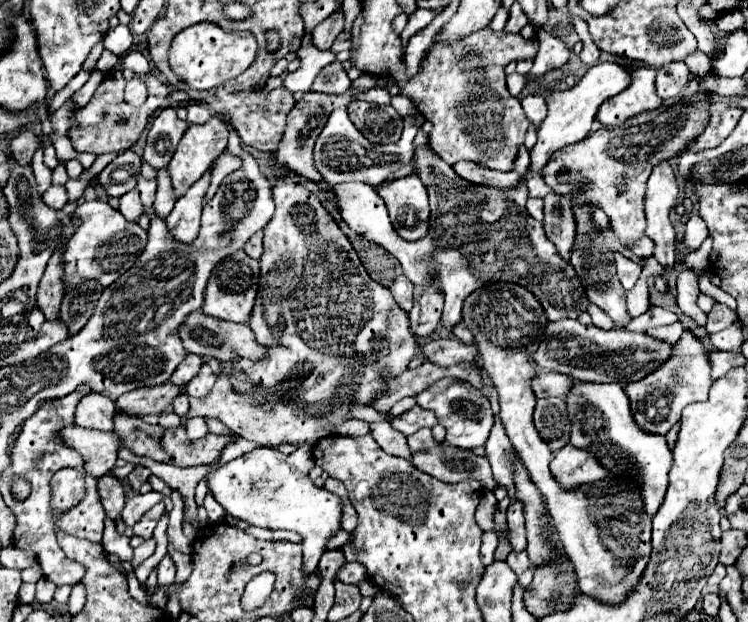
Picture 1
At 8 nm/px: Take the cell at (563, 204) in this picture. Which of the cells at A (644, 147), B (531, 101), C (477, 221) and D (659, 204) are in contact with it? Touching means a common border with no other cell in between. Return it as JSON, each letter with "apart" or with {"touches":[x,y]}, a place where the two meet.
{"A":{"touches":[560,194]},"B":"apart","C":{"touches":[553,243]},"D":"apart"}

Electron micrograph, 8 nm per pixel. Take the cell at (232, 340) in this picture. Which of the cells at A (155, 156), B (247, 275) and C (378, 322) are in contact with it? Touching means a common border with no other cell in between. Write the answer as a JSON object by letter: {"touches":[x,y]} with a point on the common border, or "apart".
{"A":"apart","B":{"touches":[221,318]},"C":{"touches":[257,342]}}

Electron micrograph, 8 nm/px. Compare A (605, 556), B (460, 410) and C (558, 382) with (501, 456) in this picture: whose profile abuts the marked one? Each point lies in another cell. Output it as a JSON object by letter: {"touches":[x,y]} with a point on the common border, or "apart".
{"A":{"touches":[507,435]},"B":{"touches":[490,431]},"C":"apart"}

